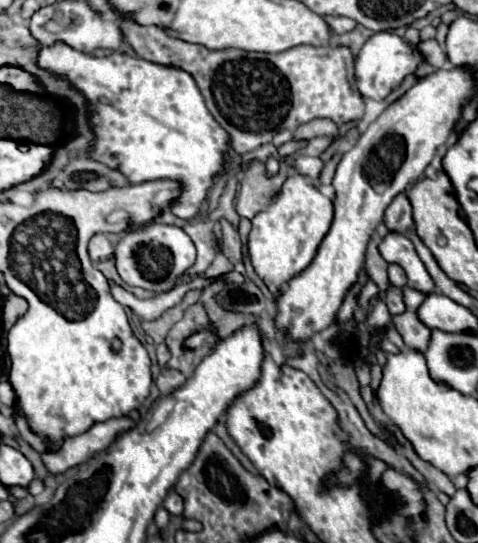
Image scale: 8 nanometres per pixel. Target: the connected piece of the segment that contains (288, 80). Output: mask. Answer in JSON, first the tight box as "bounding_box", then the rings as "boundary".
{"bounding_box":[122,22,364,154],"boundary":[[[122,22],[126,42],[134,52],[162,66],[176,66],[192,74],[210,114],[230,134],[238,154],[268,144],[282,130],[296,130],[314,118],[328,118],[336,124],[362,120],[364,102],[356,90],[354,54],[348,46],[294,46],[280,54],[246,50],[208,50],[166,36],[158,26]]]}

